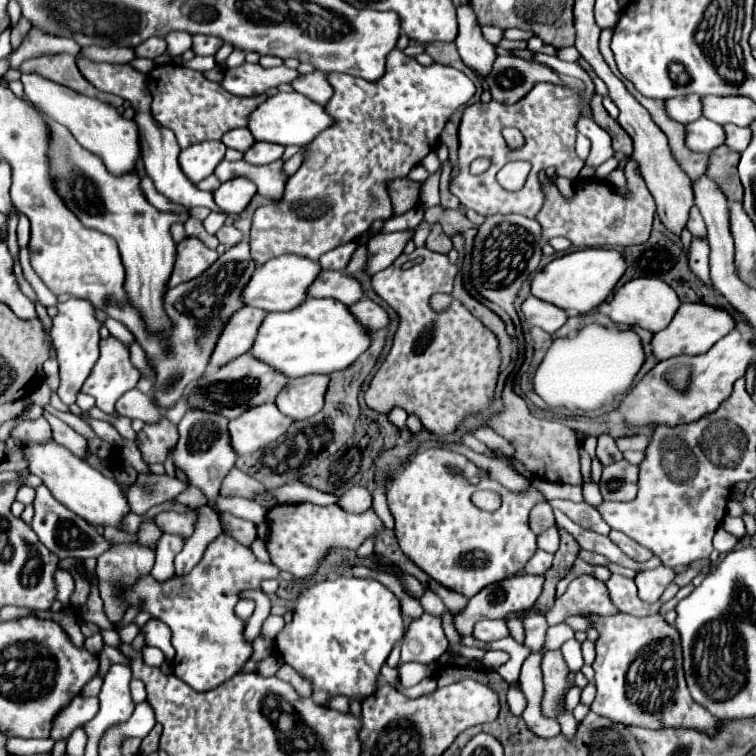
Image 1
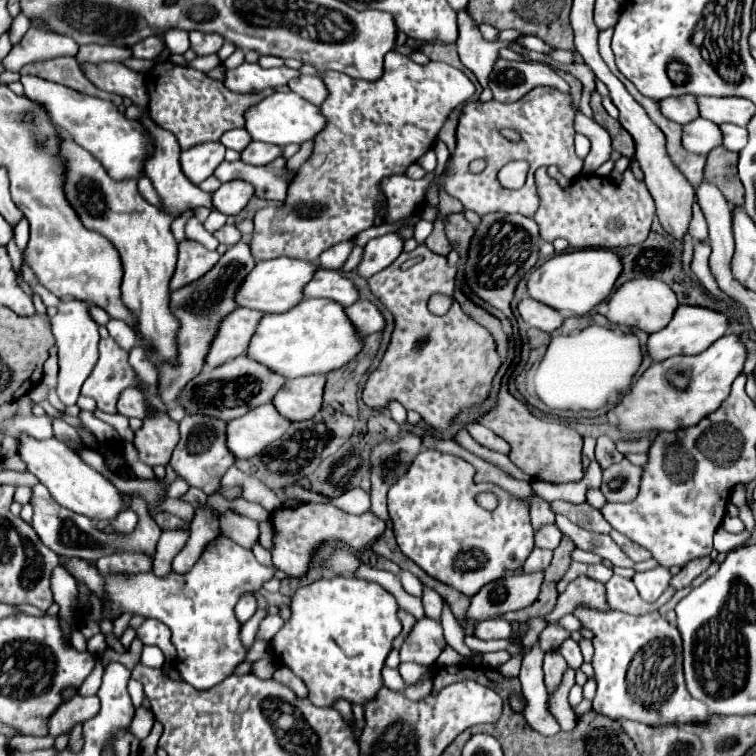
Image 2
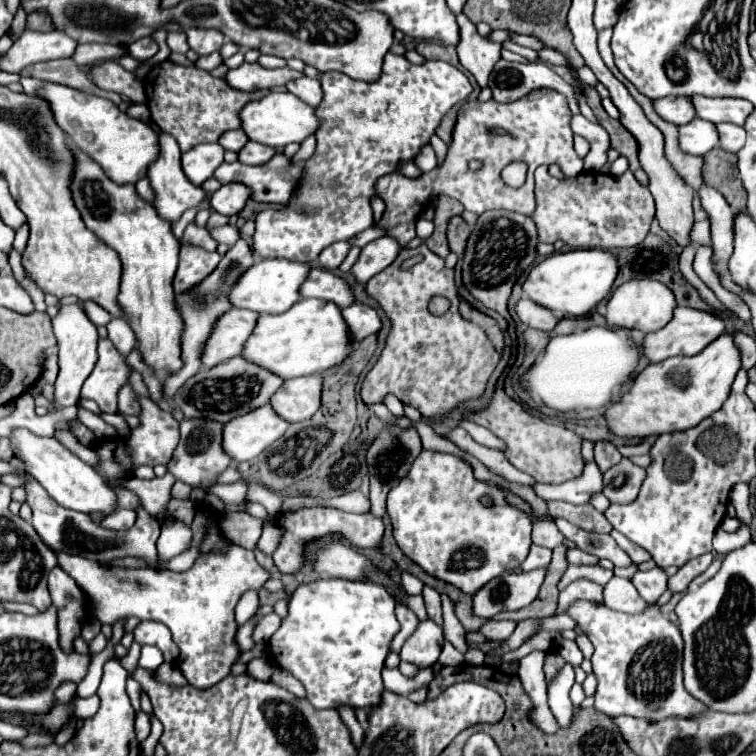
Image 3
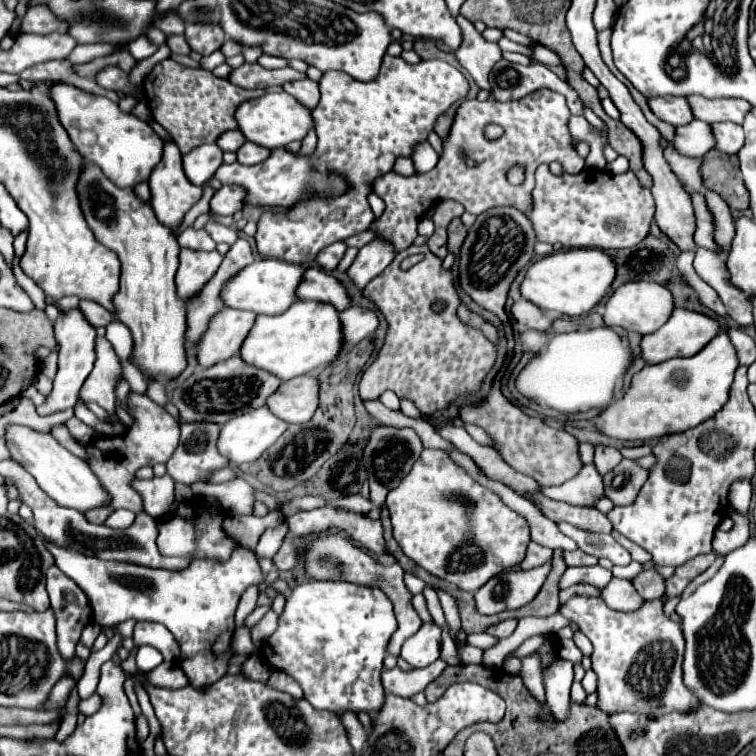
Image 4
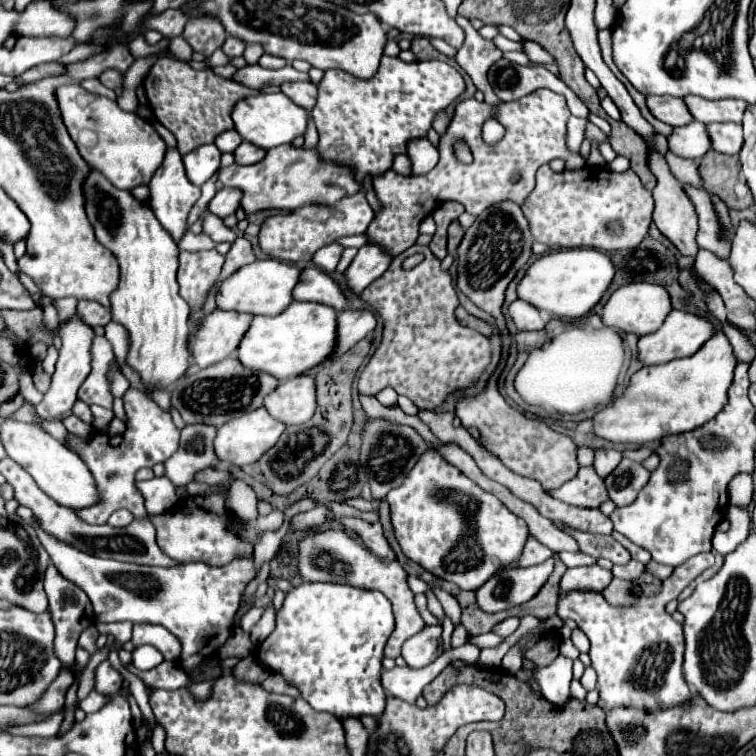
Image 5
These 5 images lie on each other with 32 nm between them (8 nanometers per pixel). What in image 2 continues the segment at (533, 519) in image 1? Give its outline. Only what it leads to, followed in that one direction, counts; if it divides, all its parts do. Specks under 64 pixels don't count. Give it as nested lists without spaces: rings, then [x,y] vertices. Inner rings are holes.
[[[532,500],[530,522],[532,522],[534,530],[540,530],[546,524],[552,524],[554,522],[554,512],[552,512],[550,504],[544,502],[544,500]]]

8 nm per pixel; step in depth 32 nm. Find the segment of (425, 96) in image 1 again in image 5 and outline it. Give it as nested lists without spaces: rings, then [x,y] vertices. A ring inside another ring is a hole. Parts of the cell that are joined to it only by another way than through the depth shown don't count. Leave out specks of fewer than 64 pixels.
[[[382,56],[380,68],[374,78],[360,80],[344,70],[328,70],[318,84],[318,104],[312,110],[314,124],[318,128],[318,154],[322,160],[348,166],[356,182],[364,182],[366,176],[378,176],[392,168],[396,154],[406,154],[406,146],[414,138],[424,138],[432,128],[434,116],[448,108],[460,94],[464,94],[466,82],[462,74],[446,62],[402,62],[400,58]],[[360,186],[360,192],[338,200],[332,208],[324,208],[322,204],[312,204],[308,208],[298,208],[296,212],[268,216],[258,232],[260,250],[272,258],[286,262],[310,262],[312,256],[326,244],[336,242],[344,236],[354,236],[366,232],[372,222],[372,208],[366,202],[366,190]]]

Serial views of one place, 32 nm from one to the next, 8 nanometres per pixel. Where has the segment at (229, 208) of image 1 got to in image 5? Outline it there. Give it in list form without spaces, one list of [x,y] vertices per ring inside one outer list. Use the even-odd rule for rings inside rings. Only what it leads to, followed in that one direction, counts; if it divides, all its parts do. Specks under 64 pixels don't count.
[[[222,188],[210,200],[208,208],[218,218],[226,218],[226,216],[234,214],[240,208],[240,192],[236,192],[236,188]]]

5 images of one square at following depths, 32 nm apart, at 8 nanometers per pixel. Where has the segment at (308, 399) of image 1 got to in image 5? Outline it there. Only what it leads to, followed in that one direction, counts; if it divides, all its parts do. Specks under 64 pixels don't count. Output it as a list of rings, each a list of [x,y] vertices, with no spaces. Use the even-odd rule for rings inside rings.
[[[296,376],[264,398],[268,412],[284,424],[304,424],[316,410],[316,384],[312,376]]]

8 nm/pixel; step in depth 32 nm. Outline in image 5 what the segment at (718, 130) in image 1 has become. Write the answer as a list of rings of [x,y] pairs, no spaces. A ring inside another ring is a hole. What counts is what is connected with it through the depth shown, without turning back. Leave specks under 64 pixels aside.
[[[692,120],[688,126],[674,128],[672,136],[668,138],[668,144],[674,154],[698,160],[710,150],[712,140],[708,140],[706,126],[698,120]]]

